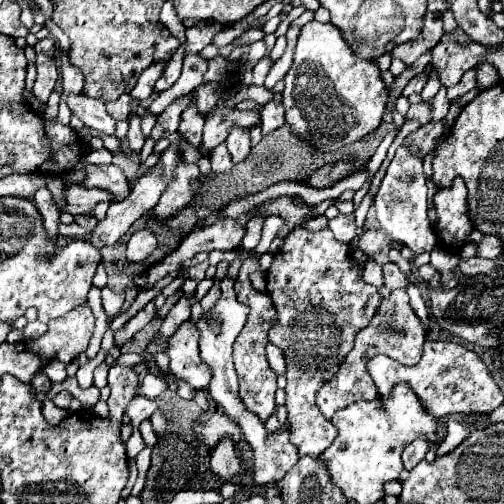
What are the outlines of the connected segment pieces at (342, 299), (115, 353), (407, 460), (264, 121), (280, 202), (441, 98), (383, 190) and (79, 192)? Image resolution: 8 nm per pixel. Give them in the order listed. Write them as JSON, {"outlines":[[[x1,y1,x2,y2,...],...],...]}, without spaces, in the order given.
{"outlines":[[[294,229,282,249,274,255,274,263,266,273,268,291,274,299,274,305,278,309,278,319,274,327,268,333,268,341,284,351,286,359,286,409,288,409,288,433,292,445,296,445,300,457,312,455,318,457,328,445,332,445,336,437,336,427,320,413,316,405,316,389,324,385,324,381,330,381,336,375,336,369,340,369,344,357,352,351,354,335,368,325,374,311,378,309,382,295,374,285,368,285,360,279,360,267,352,267,350,261,350,247,342,245,334,239,332,231,304,231]],[[108,326,108,329,106,330,106,335,104,335,104,341,101,343,101,348,106,349,114,360,117,360,121,355,120,350,117,350,114,346,114,334,110,329,110,326]],[[418,437,410,443,404,445,404,453,402,453,402,461,406,469,412,469,418,465,418,461,422,461,426,457,426,453,430,451,430,441,426,441,426,437]],[[274,93,272,101,266,103,262,107,260,113,260,125,262,125,262,133,270,133,274,129,278,129,284,123,284,107,282,107,282,97,280,93]],[[278,197,272,201,266,201,260,209,262,215,280,215,286,225,278,231,278,237,286,237,294,227,298,227,302,221,306,221,310,215,310,207,308,205,296,205,292,201,292,197]],[[441,87,439,92,432,99,432,110,434,111,433,120,444,119,449,111,451,103,447,98,446,91,447,89,445,87]],[[400,145,382,179,374,207,382,229,400,245,408,245,414,253,432,251,436,247,436,235,426,215,428,211,426,199,428,195,426,195,426,179,422,173,422,155,418,151,412,151,408,145]],[[72,185,70,189,66,189,66,201,68,207,66,211,70,211,72,215,92,215,94,207,102,201,112,201,110,193,98,191,98,189,84,189,80,185]]]}

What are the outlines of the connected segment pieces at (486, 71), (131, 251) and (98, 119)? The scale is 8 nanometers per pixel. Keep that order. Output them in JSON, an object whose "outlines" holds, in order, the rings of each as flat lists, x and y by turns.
{"outlines":[[[480,61,480,65,476,65,474,71,476,71,476,89,480,89,480,91,486,91,500,81,496,67,490,65,488,61]],[[138,229,130,235,128,243,126,243,126,259,134,261,134,259,148,259,154,249,158,247,158,239,150,229]],[[68,95,68,107,84,125,100,133,108,133,108,135,116,133,116,121,106,113,102,101,88,99,84,95]]]}

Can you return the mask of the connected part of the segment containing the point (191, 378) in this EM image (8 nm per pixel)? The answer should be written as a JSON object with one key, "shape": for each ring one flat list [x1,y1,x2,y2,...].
{"shape":[[184,321,168,339,166,355,170,357,170,373,186,379,194,389,204,389,210,383,210,369,198,355,198,333,194,321]]}

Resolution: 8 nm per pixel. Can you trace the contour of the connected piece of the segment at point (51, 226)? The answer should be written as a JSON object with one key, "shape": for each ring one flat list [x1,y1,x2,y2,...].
{"shape":[[47,187,40,188,34,195,36,206,43,217,44,227,48,233,48,239,52,241,53,237,58,234,60,224,60,212,56,206,53,196]]}

